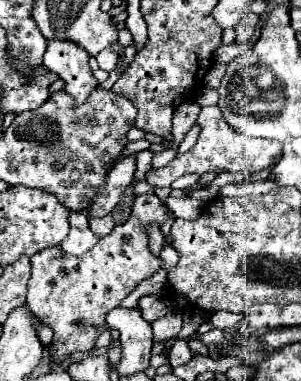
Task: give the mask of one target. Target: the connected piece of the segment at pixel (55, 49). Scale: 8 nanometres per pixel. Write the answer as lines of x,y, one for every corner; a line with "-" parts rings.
48,42
44,54
46,70
64,80
64,92
72,96
74,108
84,104
90,92
98,86
88,60
88,54
84,54
80,46
72,46
72,42

